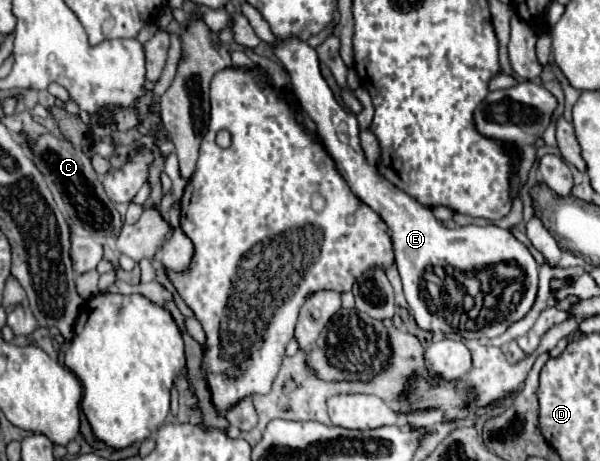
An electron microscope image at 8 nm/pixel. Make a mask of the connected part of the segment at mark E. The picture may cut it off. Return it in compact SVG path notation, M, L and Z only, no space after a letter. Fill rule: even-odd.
M286 39L274 47L274 53L292 77L292 91L296 93L300 107L318 125L318 135L322 137L322 143L324 143L328 155L334 159L336 169L340 171L340 175L344 177L344 181L348 183L352 193L360 201L364 201L368 207L372 207L382 217L382 221L388 225L388 229L392 231L396 267L400 271L400 277L404 283L404 295L406 295L406 301L410 305L410 311L412 311L416 323L426 331L442 331L442 333L456 331L464 339L480 339L482 335L484 337L498 337L512 323L520 321L532 309L532 305L536 301L536 293L538 293L538 263L532 257L532 253L528 251L528 247L524 243L520 243L508 229L502 229L498 225L484 225L484 227L466 225L466 227L448 229L432 215L430 207L420 205L416 199L412 199L410 195L406 195L404 191L394 187L392 183L386 183L386 179L382 179L378 175L376 167L366 163L366 157L362 153L360 139L358 139L360 129L358 129L356 115L344 111L344 107L336 103L330 87L326 85L326 81L320 75L316 51L304 41ZM498 263L510 263L512 281L508 283L508 287L512 285L512 299L502 299L500 301L502 303L500 315L496 313L496 319L482 321L484 325L480 325L478 329L468 329L466 323L464 325L450 323L442 313L432 313L428 309L426 301L420 297L420 281L426 267L430 267L430 265L432 267L436 267L436 265L446 267L448 265L456 271L472 271L478 267L488 267L488 265L498 265Z

